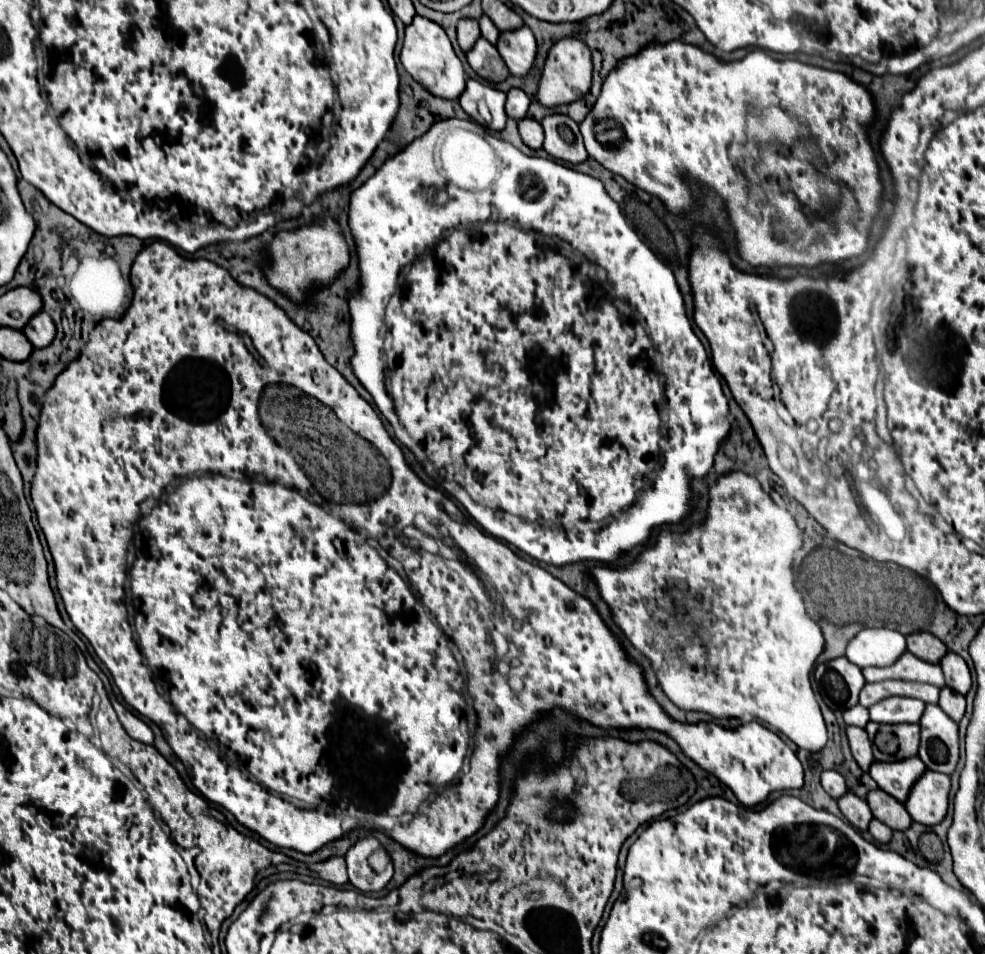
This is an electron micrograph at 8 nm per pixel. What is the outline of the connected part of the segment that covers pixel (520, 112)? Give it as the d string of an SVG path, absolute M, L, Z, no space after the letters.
M512 88L508 92L508 100L506 100L506 114L514 120L522 120L528 114L528 106L530 106L530 98L520 90L520 88Z

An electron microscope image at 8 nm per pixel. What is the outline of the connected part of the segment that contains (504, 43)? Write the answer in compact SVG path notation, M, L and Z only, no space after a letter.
M528 26L502 32L496 48L512 76L526 76L536 58L536 38Z

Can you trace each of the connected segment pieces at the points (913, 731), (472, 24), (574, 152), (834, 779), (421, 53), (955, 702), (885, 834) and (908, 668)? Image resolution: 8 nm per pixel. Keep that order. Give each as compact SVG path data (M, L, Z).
M894 724L892 732L896 734L896 738L900 742L900 748L896 752L898 760L918 754L918 742L920 742L920 726L918 724Z
M460 20L458 22L458 44L464 52L468 52L476 40L480 38L480 28L476 20Z
M552 114L540 124L544 128L544 150L550 156L570 164L580 164L588 158L578 124L570 116Z
M826 770L826 772L822 772L822 786L824 786L824 790L826 790L832 798L840 798L840 796L844 796L844 794L848 792L842 774L836 772L836 770Z
M414 16L412 24L406 26L406 38L404 38L404 46L402 46L402 52L400 52L400 62L404 64L404 68L414 78L418 78L418 72L420 70L430 70L436 76L436 84L430 88L430 92L434 96L454 100L466 88L466 72L464 72L464 66L462 66L460 58L456 56L456 52L454 52L450 40L448 40L444 28L438 26L436 22L428 20L428 18L424 18L424 16Z
M944 686L944 688L940 690L940 702L938 702L938 706L940 706L954 722L960 722L962 716L964 716L964 712L966 712L966 700L964 700L964 696L958 694L958 692L952 692L952 688L948 688L948 686Z
M876 818L870 822L868 832L870 832L872 838L874 838L876 842L880 842L880 844L888 844L888 842L892 840L892 830L890 830L886 824L882 824L880 820L876 820Z
M904 652L892 666L886 668L862 668L866 684L876 684L882 680L916 680L936 684L938 688L944 686L942 668L938 664L928 664L910 652Z

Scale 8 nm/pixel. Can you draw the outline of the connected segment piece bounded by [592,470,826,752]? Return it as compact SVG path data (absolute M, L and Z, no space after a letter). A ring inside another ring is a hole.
M736 470L736 472L730 472L730 474L726 474L726 476L722 476L722 478L720 478L720 480L718 480L718 482L716 482L716 484L714 484L714 486L712 486L712 488L710 488L710 506L708 506L708 518L706 518L706 522L704 522L704 524L700 524L700 526L694 526L694 528L692 528L692 530L690 530L690 532L688 532L688 534L670 534L670 532L662 532L662 534L660 534L660 538L658 538L658 544L656 544L656 546L652 546L652 548L648 548L648 550L646 550L646 552L644 552L644 554L642 554L642 556L640 556L640 558L638 558L638 560L636 560L636 564L634 564L634 566L628 566L628 568L610 568L610 566L600 566L600 568L594 568L594 570L592 570L592 576L594 576L594 580L596 580L596 584L598 584L598 590L600 590L600 594L602 594L602 598L604 598L604 600L606 600L606 604L608 604L608 606L610 606L610 610L612 610L612 616L614 616L614 622L616 622L616 624L618 624L618 626L620 626L620 628L622 628L622 632L624 632L624 634L626 634L626 638L628 638L628 640L630 640L630 644L631 644L631 645L632 645L632 646L633 646L633 647L634 647L634 648L636 648L636 649L637 649L637 650L639 650L639 651L640 651L640 652L641 652L641 653L642 653L642 654L643 654L643 655L644 655L644 656L648 656L648 658L650 658L650 660L652 660L652 662L654 662L654 664L652 664L652 666L653 666L653 668L656 668L656 670L658 670L658 680L660 680L660 686L662 686L662 690L664 690L664 692L666 692L666 696L668 696L668 698L670 698L670 700L672 700L672 702L674 702L674 704L676 704L676 706L678 706L678 708L682 708L682 710L702 710L702 712L708 712L708 714L712 714L712 716L714 716L714 718L744 718L744 720L752 720L752 718L754 718L754 720L760 720L760 722L766 722L766 724L768 724L768 726L772 726L772 728L774 728L774 730L778 730L778 732L782 732L782 734L786 734L786 736L788 736L788 738L790 738L790 740L792 740L792 742L794 742L794 744L796 744L796 746L798 746L798 748L804 748L804 750L810 750L810 752L818 752L818 750L822 750L822 748L824 748L824 746L826 746L826 724L824 724L824 720L822 720L822 712L820 712L820 706L818 706L818 702L816 702L816 696L815 696L815 692L812 692L812 685L811 685L811 672L812 672L812 669L813 669L813 668L814 668L814 666L815 666L815 664L814 664L814 662L816 662L816 658L818 658L818 656L820 656L820 652L822 652L822 648L824 648L824 636L822 636L822 632L820 632L820 626L818 626L818 624L816 624L816 622L814 622L814 620L812 620L812 618L810 618L810 616L808 616L808 614L806 614L806 608L804 608L804 600L802 600L802 594L800 594L800 592L798 592L798 588L796 588L796 586L794 586L794 572L792 572L792 558L794 558L794 552L796 552L796 550L798 550L798 548L800 548L800 544L802 544L802 538L800 538L800 528L798 528L798 526L796 526L796 522L794 522L794 516L792 516L792 514L790 514L790 512L788 512L788 510L784 510L784 508L780 508L780 506L776 506L776 504L774 504L774 502L772 502L772 498L770 498L770 496L768 496L768 494L766 494L766 492L764 492L764 490L762 490L762 486L760 486L760 482L758 482L758 480L756 480L756 478L754 478L754 476L748 476L748 474L744 474L744 472L740 472L740 470ZM672 592L676 592L676 593L675 593L675 594L673 594L673 600L674 600L674 602L676 602L676 603L677 603L677 604L678 604L678 605L681 605L681 601L682 601L682 598L683 598L683 597L682 597L682 596L684 596L684 606L686 606L686 608L685 608L685 607L684 607L684 606L681 606L681 608L680 608L680 610L684 610L684 614L682 614L682 616L674 616L674 608L676 608L676 606L674 606L674 602L672 602ZM728 612L736 612L736 618L732 618L732 616L730 616L730 614L728 614ZM650 622L660 622L660 624L662 624L662 627L661 627L661 628L660 628L660 629L659 629L659 630L656 630L656 637L655 637L655 636L654 636L654 630L652 630L652 628L650 628Z

